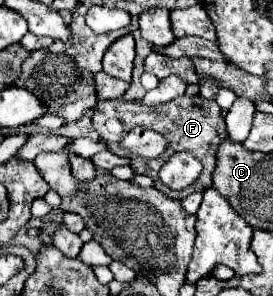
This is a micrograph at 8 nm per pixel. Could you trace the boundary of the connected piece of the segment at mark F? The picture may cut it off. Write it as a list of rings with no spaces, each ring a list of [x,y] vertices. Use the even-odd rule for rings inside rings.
[[[179,96],[171,102],[165,102],[165,104],[159,104],[159,106],[145,106],[143,102],[135,102],[135,100],[99,100],[97,106],[93,108],[93,116],[91,116],[91,122],[93,122],[93,128],[95,132],[101,136],[101,140],[107,144],[107,148],[119,156],[125,156],[125,150],[119,148],[119,138],[123,138],[129,128],[133,126],[145,126],[145,128],[151,128],[151,130],[157,130],[161,134],[167,136],[169,140],[169,146],[167,146],[167,152],[159,158],[159,160],[143,160],[143,166],[141,166],[141,174],[147,174],[149,178],[155,180],[155,188],[163,194],[167,194],[169,198],[175,198],[175,200],[183,200],[185,196],[189,196],[191,192],[203,192],[211,186],[211,172],[215,168],[215,152],[217,152],[217,146],[223,138],[227,138],[227,130],[225,130],[225,122],[223,122],[223,116],[221,116],[221,108],[217,102],[213,100],[205,100],[203,96]],[[179,150],[187,150],[187,152],[193,152],[193,156],[197,156],[201,162],[203,162],[203,170],[201,170],[201,176],[197,178],[197,182],[185,190],[169,190],[167,186],[163,186],[159,182],[159,168],[161,164],[173,156],[175,152]]]

